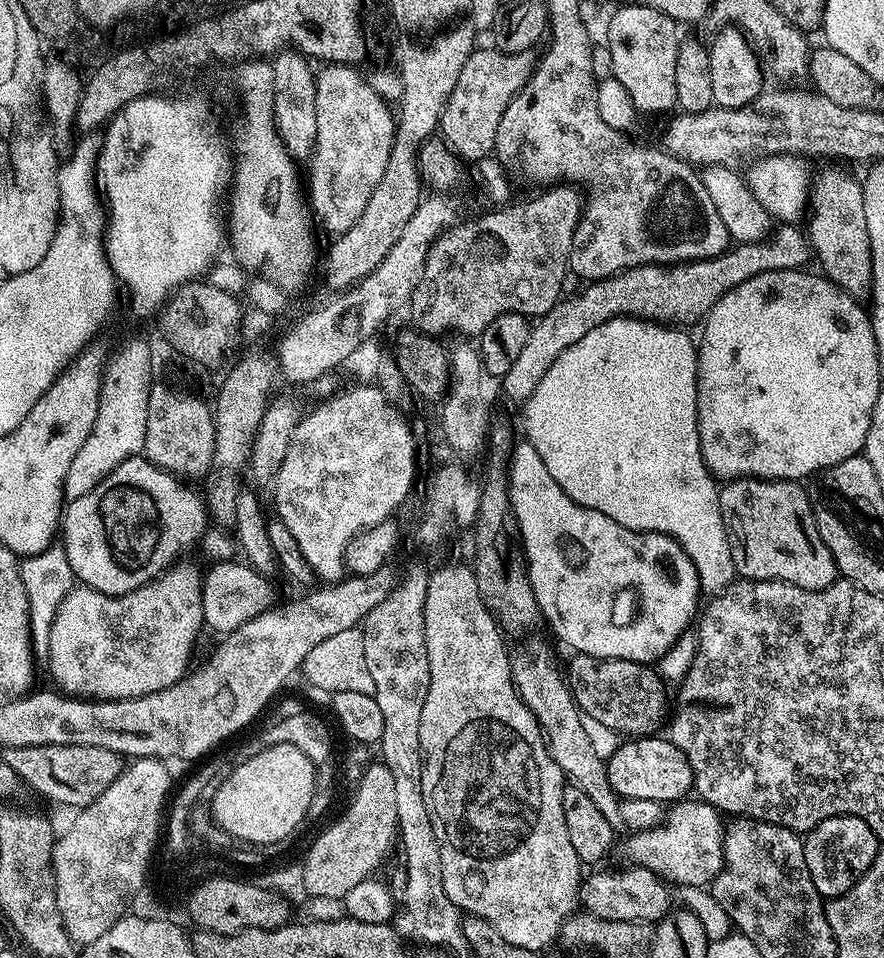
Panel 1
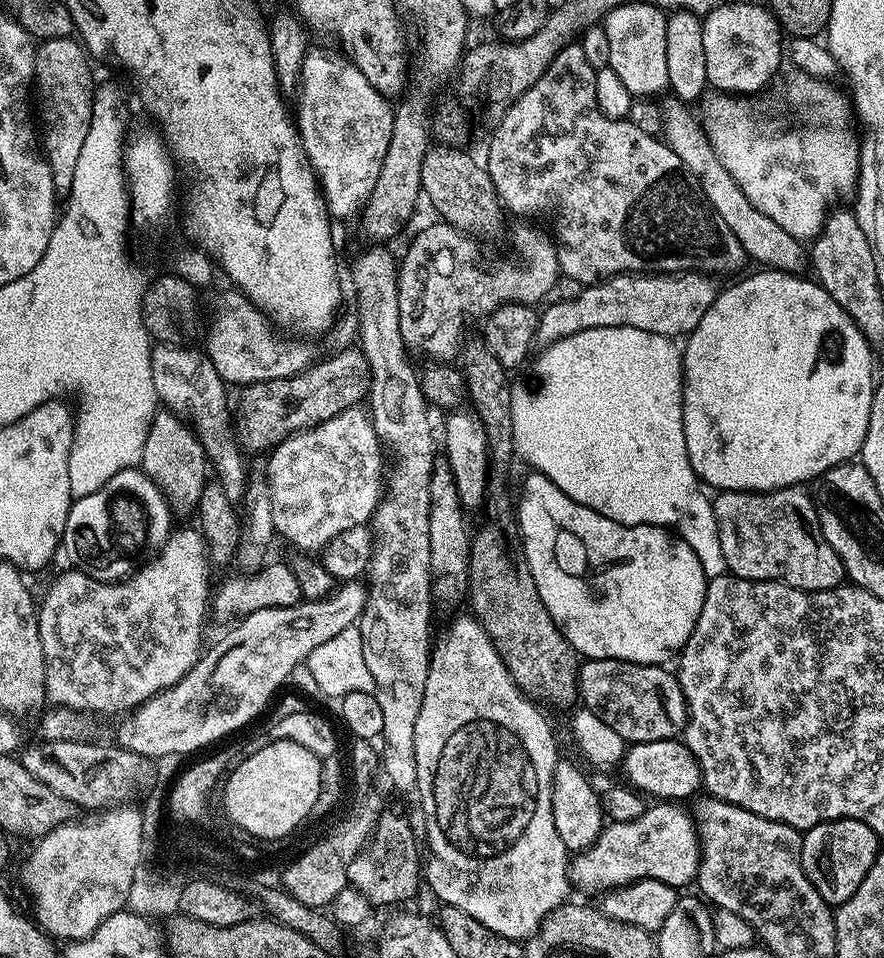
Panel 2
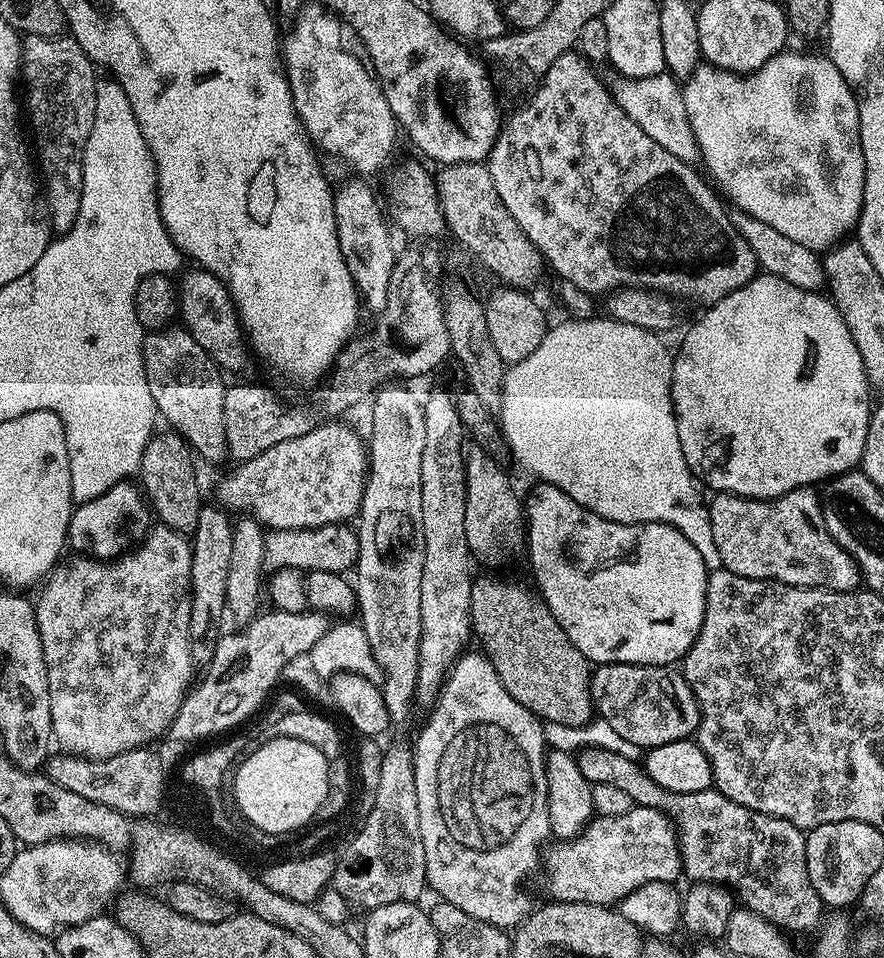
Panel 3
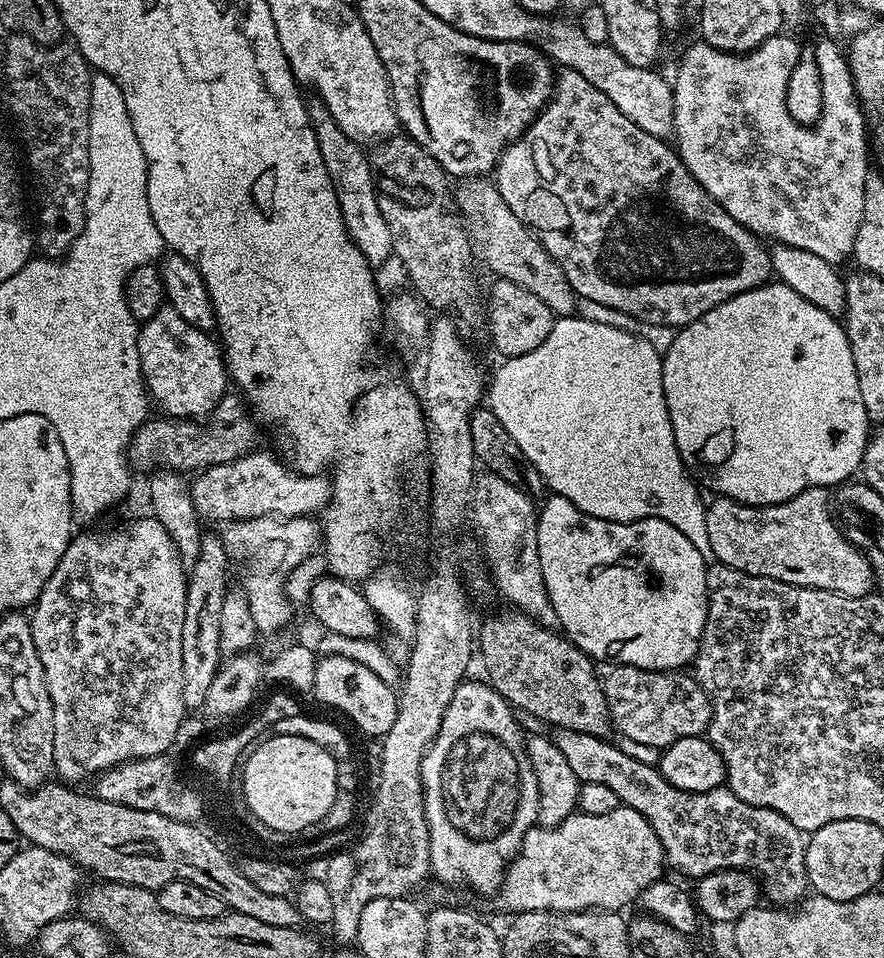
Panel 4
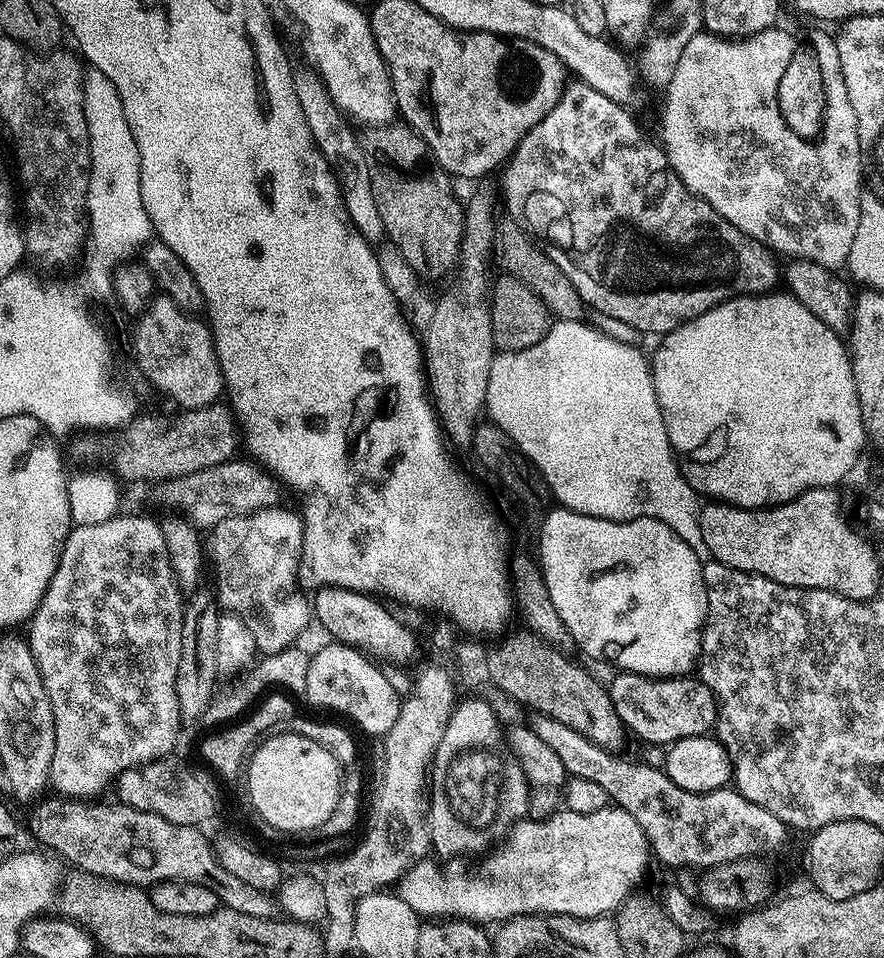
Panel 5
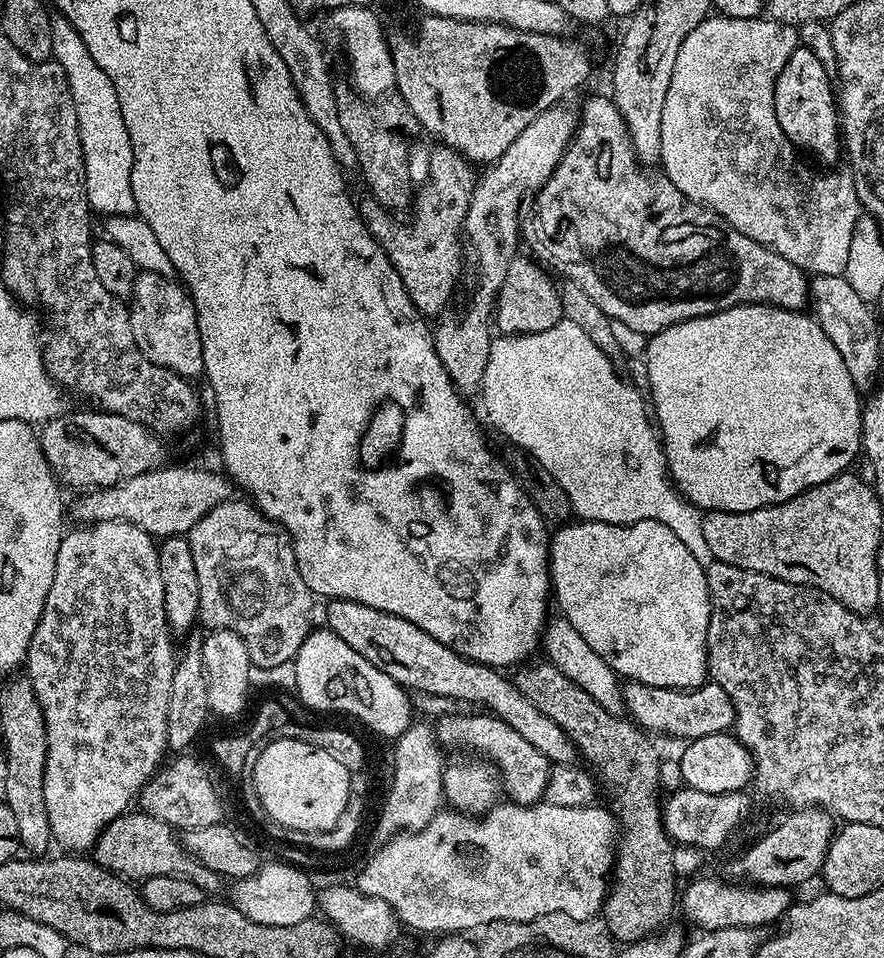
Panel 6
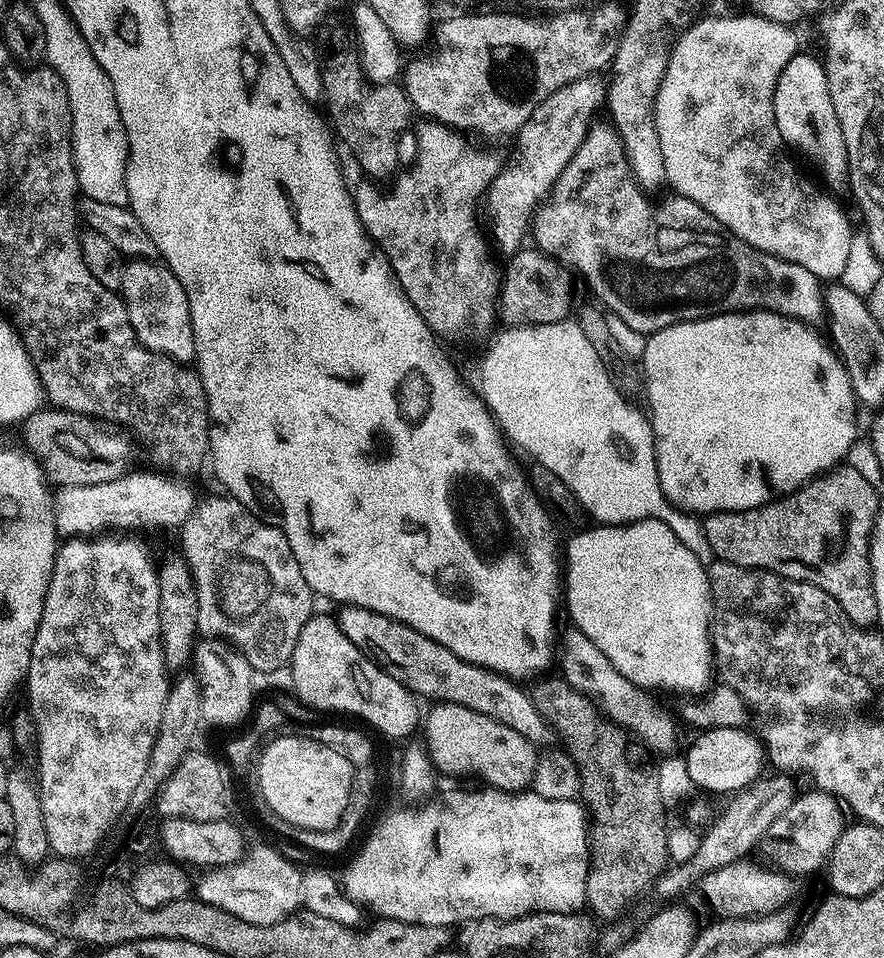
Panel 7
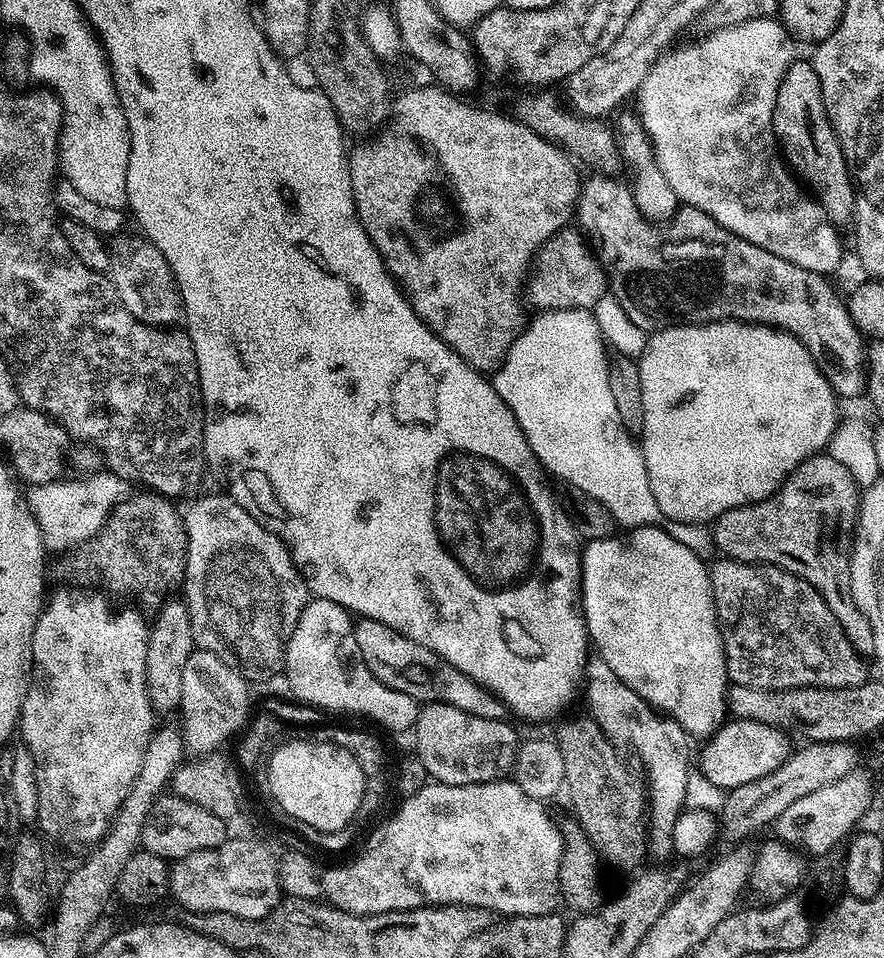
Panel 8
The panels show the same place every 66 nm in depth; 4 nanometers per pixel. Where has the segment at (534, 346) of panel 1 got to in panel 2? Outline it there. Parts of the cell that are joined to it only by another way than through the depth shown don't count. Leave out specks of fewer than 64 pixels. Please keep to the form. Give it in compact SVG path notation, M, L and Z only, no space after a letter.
M623 272L621 276L609 276L599 284L589 284L577 291L576 297L569 301L557 299L549 303L545 312L539 313L536 321L536 344L547 346L558 342L564 336L578 334L582 330L609 328L610 326L630 326L634 330L646 330L669 338L684 338L693 332L702 322L702 314L720 295L721 285L716 285L717 277L703 272L677 272L675 274L633 274Z

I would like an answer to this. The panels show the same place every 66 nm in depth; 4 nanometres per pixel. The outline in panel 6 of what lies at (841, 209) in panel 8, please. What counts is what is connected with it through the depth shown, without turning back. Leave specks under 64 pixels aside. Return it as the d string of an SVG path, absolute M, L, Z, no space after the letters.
M797 46L794 54L782 66L778 82L774 86L774 114L778 114L778 126L786 134L792 147L801 153L817 156L824 166L832 166L842 156L842 129L838 115L838 96L830 68L820 61L816 52Z

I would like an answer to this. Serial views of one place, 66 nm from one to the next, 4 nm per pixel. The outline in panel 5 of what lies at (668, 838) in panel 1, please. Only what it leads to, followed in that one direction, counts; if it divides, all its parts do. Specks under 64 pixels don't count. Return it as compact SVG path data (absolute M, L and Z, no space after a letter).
M607 806L596 813L557 810L543 818L525 818L513 823L508 834L508 841L497 850L496 856L485 858L484 880L472 880L469 884L464 884L460 876L448 880L438 865L420 862L399 878L398 894L421 918L455 918L473 922L503 922L513 916L594 918L615 913L635 889L632 887L639 882L650 861L648 839L642 826L638 826L625 808L615 806Z

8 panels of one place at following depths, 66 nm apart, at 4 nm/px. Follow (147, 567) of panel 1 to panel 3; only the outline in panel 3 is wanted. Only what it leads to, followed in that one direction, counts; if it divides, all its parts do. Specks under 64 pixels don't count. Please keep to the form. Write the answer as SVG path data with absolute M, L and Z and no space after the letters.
M135 483L115 484L106 494L75 505L68 527L68 544L73 553L111 562L135 548L148 535L153 520L150 505Z

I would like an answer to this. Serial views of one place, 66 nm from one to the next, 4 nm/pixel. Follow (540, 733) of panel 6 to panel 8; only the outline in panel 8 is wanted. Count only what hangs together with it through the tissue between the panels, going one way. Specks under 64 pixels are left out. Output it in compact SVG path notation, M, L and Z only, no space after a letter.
M357 619L354 624L354 638L358 642L358 650L366 662L366 666L386 687L395 692L410 694L418 702L449 704L458 706L458 710L466 710L466 714L474 714L478 718L491 720L508 720L510 708L497 693L486 686L474 682L462 670L450 666L446 658L439 656L434 650L414 642L406 634L398 634L398 630L390 630L377 620Z

